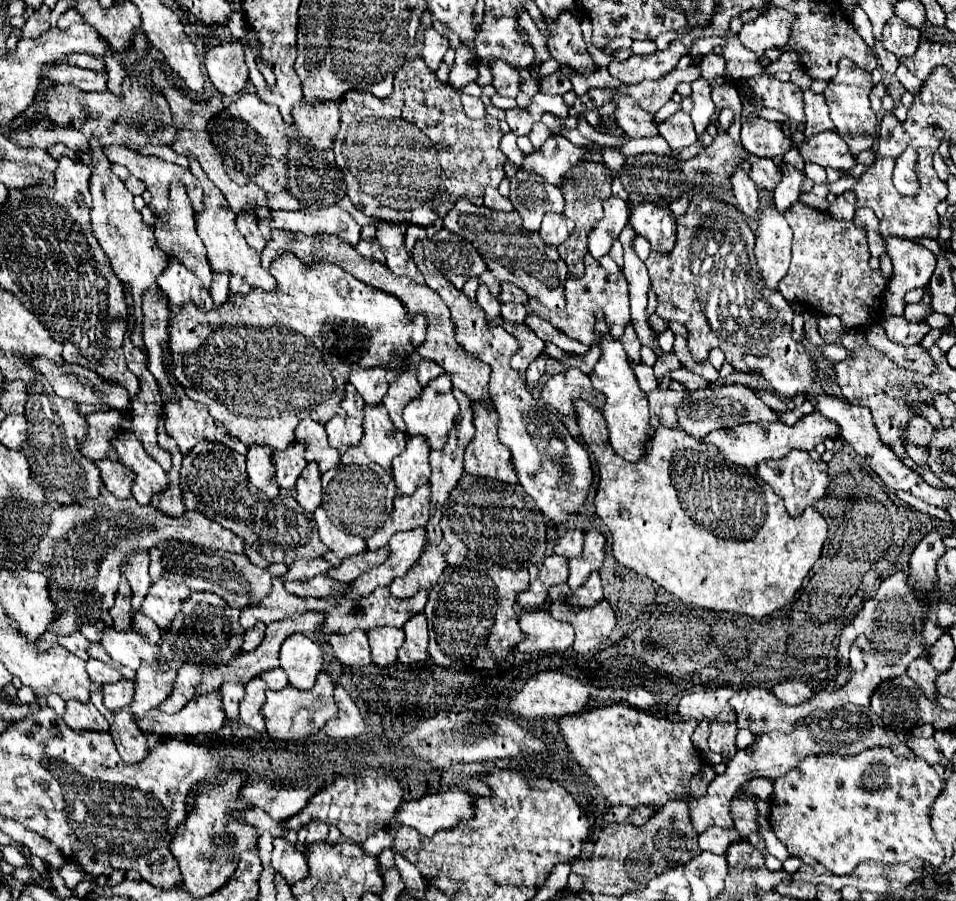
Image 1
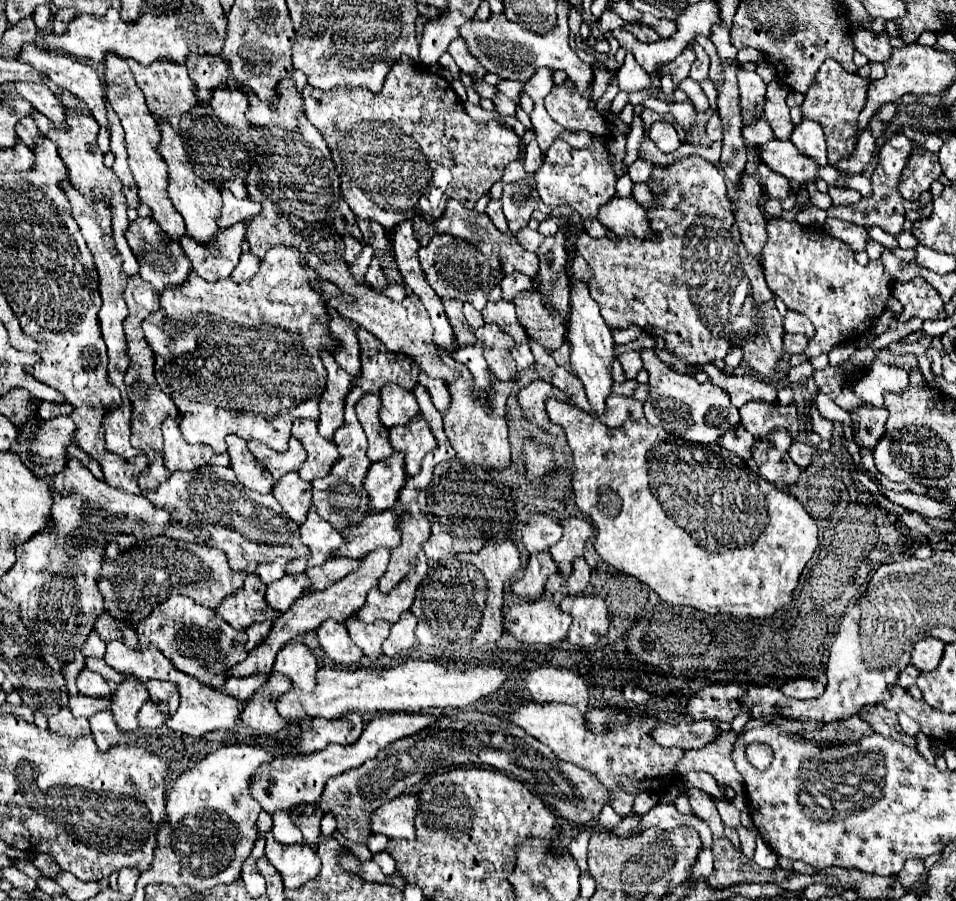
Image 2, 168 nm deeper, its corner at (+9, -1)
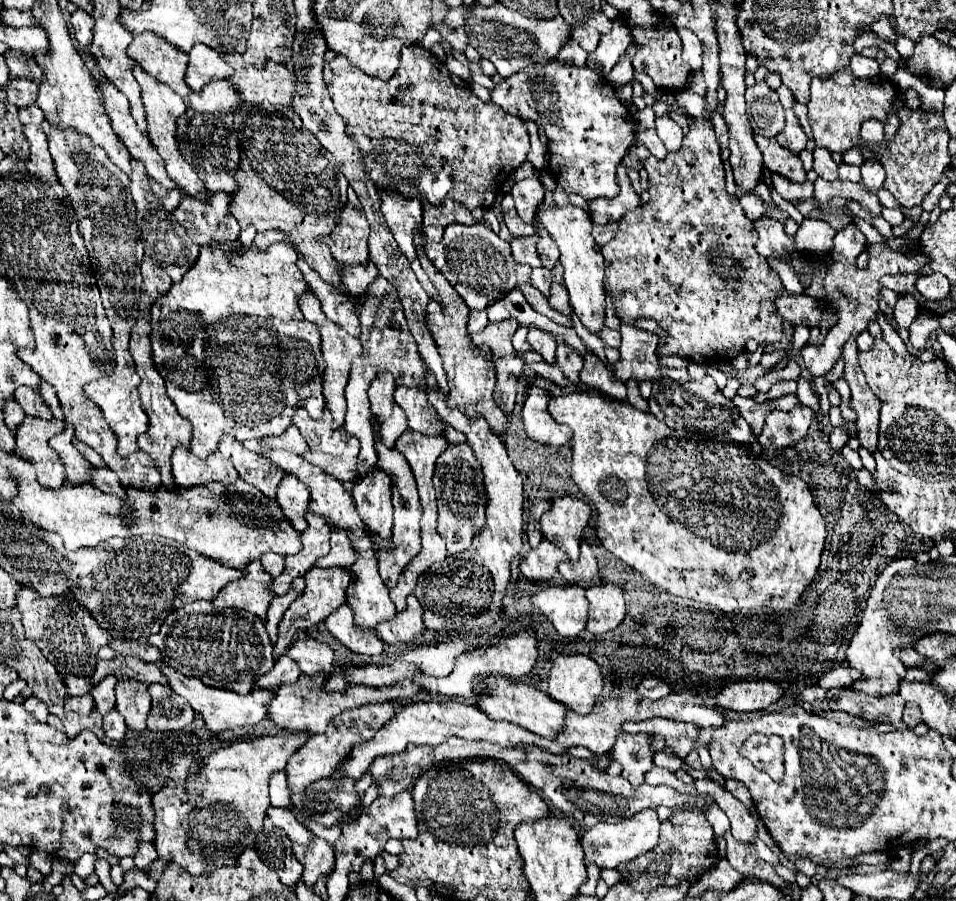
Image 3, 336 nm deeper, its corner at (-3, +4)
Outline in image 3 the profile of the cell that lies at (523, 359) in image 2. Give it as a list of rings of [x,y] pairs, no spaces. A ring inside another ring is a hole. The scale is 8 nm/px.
[[[518,327],[518,331],[514,333],[514,339],[512,339],[512,343],[514,343],[514,349],[516,349],[518,353],[532,351],[532,345],[526,341],[526,333],[528,333],[528,329],[526,329],[526,327]]]

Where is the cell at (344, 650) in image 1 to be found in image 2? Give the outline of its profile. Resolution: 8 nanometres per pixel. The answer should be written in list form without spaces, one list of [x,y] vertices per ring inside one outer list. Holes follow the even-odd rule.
[[[326,620],[318,630],[318,640],[322,650],[338,664],[356,664],[362,658],[362,650],[352,642],[344,624]]]

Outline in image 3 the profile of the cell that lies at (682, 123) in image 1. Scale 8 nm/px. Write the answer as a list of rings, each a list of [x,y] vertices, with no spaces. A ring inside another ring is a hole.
[[[668,115],[656,117],[656,133],[668,151],[678,151],[682,147],[684,133],[682,133],[680,125],[674,123]]]

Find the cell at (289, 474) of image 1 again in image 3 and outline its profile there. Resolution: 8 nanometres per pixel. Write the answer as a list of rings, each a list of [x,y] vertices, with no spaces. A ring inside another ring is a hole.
[[[294,425],[288,427],[288,431],[284,435],[268,439],[268,443],[270,443],[272,449],[292,451],[292,453],[298,453],[298,455],[304,455],[308,451],[308,445],[306,445],[304,437],[300,435],[300,431]]]

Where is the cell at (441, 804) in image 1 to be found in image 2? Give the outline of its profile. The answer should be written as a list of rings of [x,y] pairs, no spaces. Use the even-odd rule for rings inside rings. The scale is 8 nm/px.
[[[402,794],[386,802],[372,814],[370,832],[398,840],[402,838],[414,840],[416,838],[414,818],[416,818],[416,796]]]

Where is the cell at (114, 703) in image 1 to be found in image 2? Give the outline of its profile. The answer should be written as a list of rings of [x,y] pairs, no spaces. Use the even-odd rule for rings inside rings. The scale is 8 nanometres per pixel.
[[[70,696],[70,702],[68,702],[68,708],[72,712],[72,716],[84,716],[84,718],[90,718],[92,714],[100,712],[100,710],[106,710],[110,704],[110,698],[108,700],[92,700],[90,696]]]

